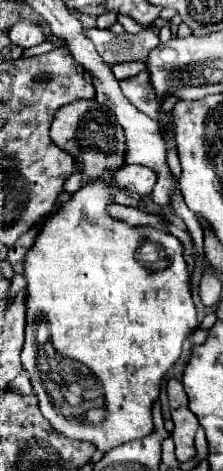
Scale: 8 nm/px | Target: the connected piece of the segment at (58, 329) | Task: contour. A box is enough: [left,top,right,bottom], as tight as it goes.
[21,173,197,451]

